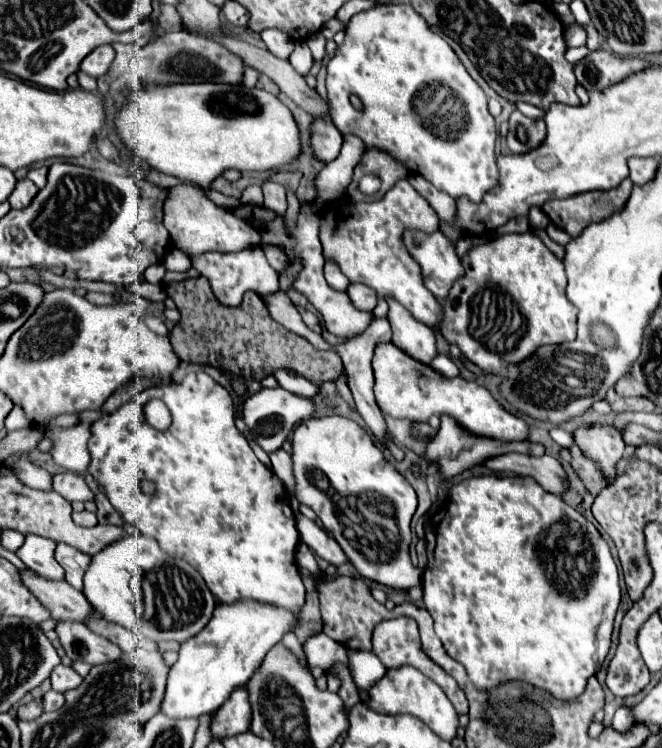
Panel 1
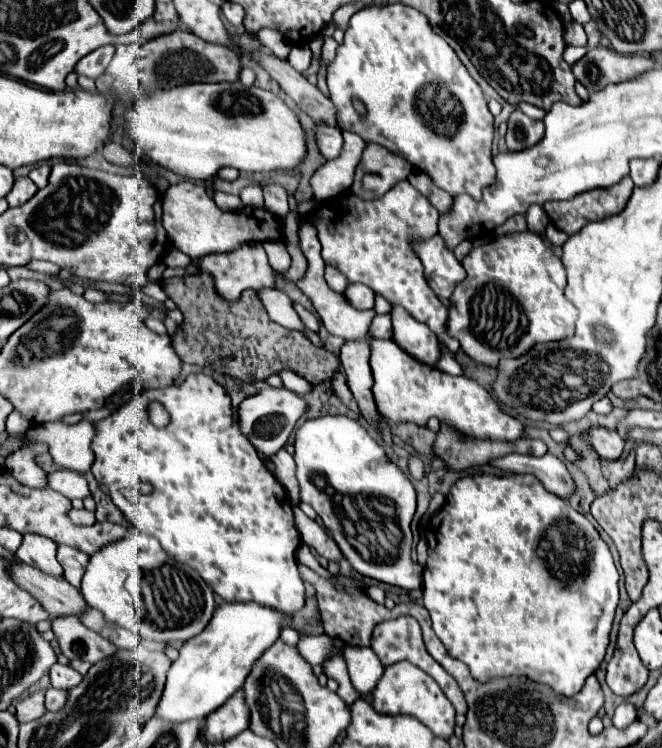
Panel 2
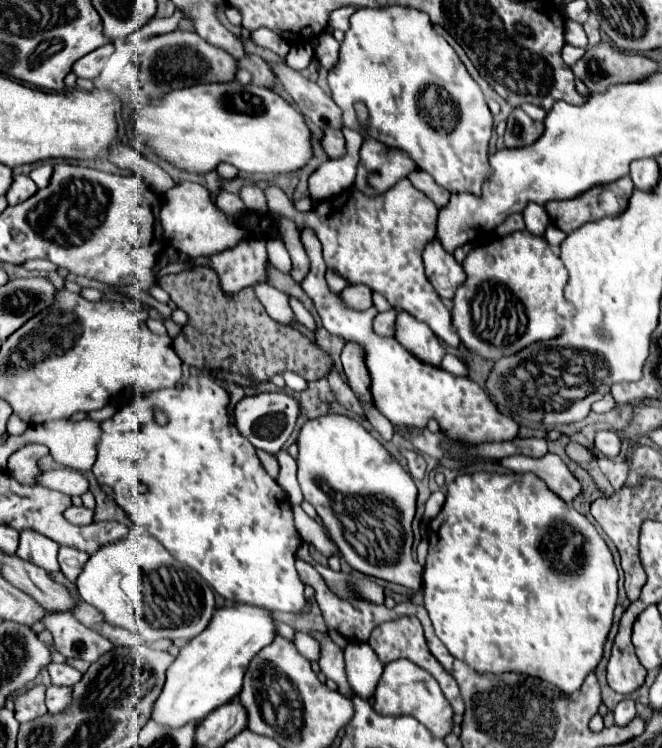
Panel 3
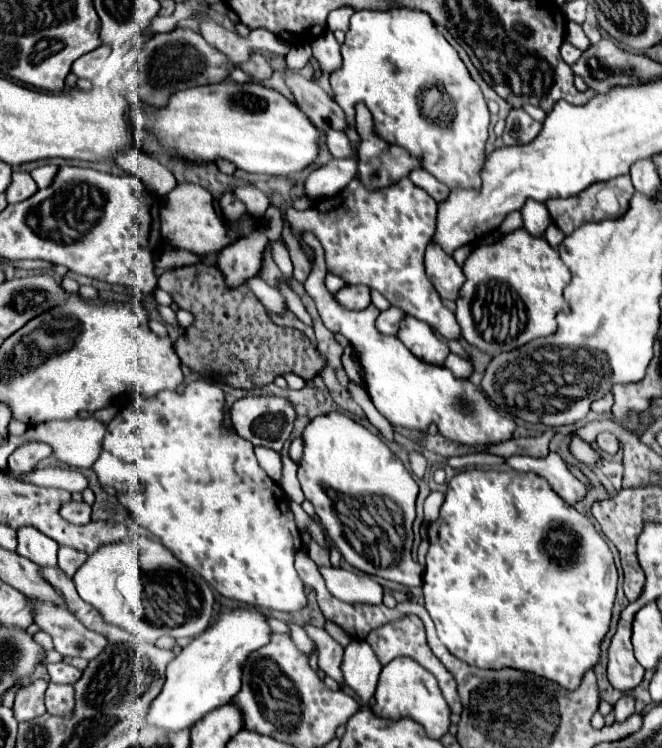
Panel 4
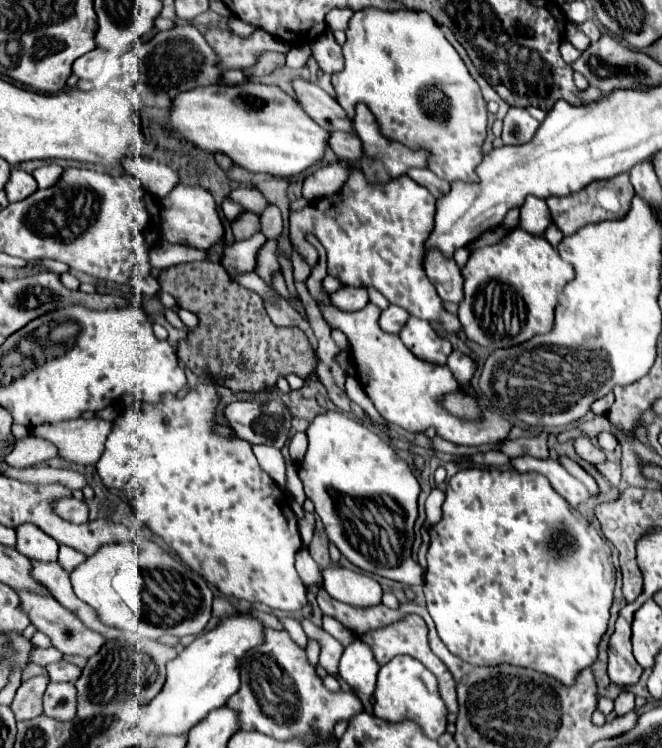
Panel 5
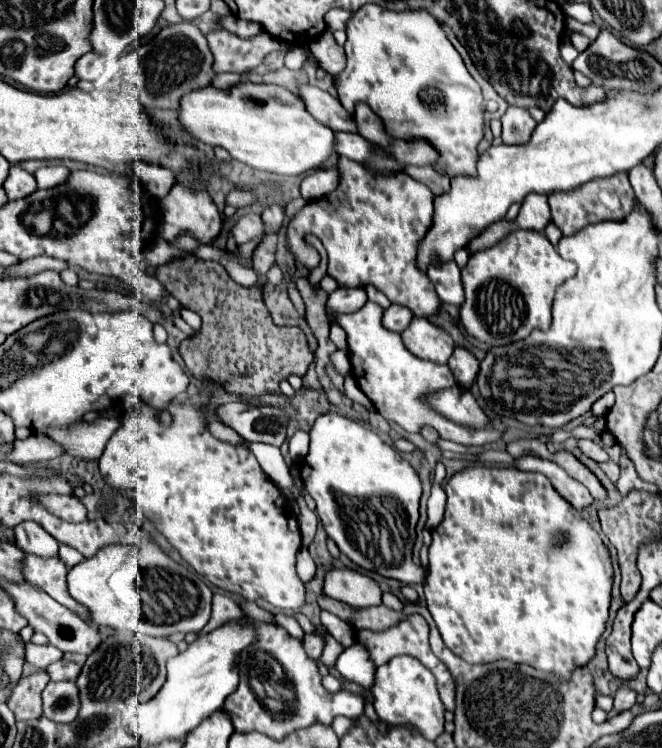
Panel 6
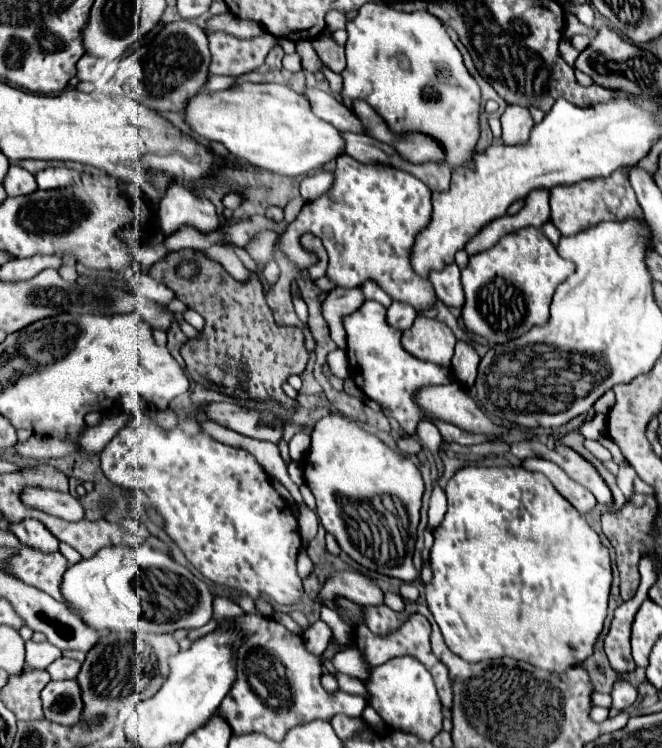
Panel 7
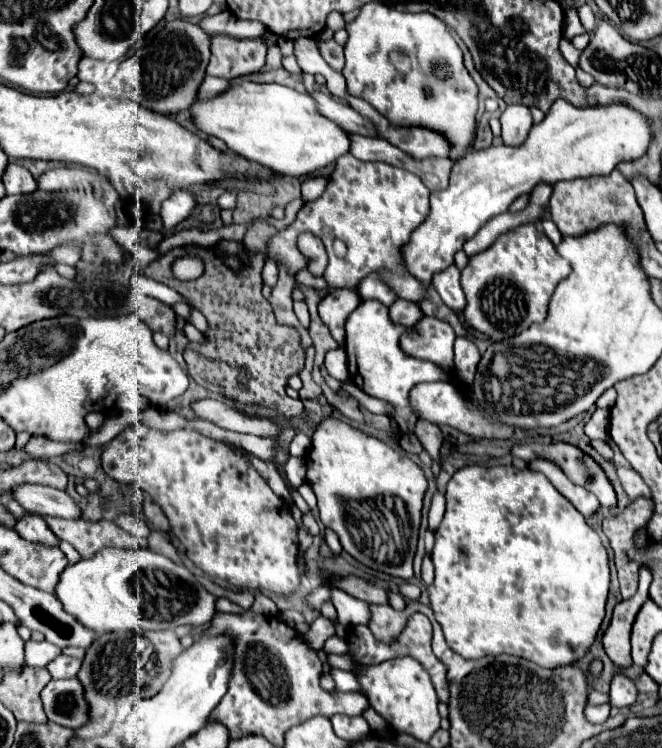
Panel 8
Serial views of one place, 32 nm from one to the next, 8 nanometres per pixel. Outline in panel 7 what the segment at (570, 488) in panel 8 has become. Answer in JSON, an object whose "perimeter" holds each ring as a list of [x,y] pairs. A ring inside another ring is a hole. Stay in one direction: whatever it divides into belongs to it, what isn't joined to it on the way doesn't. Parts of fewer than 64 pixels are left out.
{"perimeter":[[[526,458],[522,460],[520,468],[524,470],[532,470],[532,472],[542,472],[552,484],[554,488],[582,514],[586,514],[588,510],[592,510],[596,506],[596,498],[578,482],[574,482],[560,466],[556,466],[554,462],[548,462],[544,458]]]}

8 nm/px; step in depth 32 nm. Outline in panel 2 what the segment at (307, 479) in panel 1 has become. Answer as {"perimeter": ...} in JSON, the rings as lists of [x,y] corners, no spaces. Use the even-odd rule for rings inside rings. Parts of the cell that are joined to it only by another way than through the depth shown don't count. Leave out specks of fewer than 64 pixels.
{"perimeter":[[[320,416],[320,418],[306,420],[296,430],[294,448],[296,448],[294,462],[296,462],[296,478],[300,486],[300,502],[306,502],[316,510],[316,514],[324,522],[324,528],[336,540],[336,544],[340,546],[342,554],[352,564],[352,568],[358,574],[366,578],[374,578],[384,584],[392,584],[406,590],[420,588],[422,566],[414,564],[410,558],[410,544],[413,542],[410,522],[416,512],[416,492],[408,476],[386,458],[382,446],[352,418]]]}

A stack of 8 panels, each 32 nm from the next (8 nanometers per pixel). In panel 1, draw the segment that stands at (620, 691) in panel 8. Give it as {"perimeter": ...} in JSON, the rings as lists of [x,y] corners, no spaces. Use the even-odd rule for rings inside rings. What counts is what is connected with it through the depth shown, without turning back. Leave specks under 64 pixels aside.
{"perimeter":[[[620,708],[620,710],[616,710],[616,714],[614,714],[614,720],[612,720],[612,728],[616,730],[616,732],[628,732],[628,728],[632,728],[632,722],[634,718],[632,718],[632,712],[630,712],[630,708]]]}

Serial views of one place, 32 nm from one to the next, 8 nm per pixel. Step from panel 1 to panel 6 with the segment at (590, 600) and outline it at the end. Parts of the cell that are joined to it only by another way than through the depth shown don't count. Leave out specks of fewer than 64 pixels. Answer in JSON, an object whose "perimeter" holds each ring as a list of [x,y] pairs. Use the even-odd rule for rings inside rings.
{"perimeter":[[[466,468],[456,472],[446,484],[446,512],[444,520],[432,530],[432,544],[428,548],[428,576],[424,582],[424,594],[428,610],[438,626],[444,644],[462,660],[470,664],[488,664],[496,660],[512,660],[514,664],[528,664],[540,668],[564,680],[570,680],[576,668],[584,668],[596,654],[596,644],[606,630],[608,608],[612,600],[614,570],[610,562],[610,552],[598,532],[576,512],[538,472],[522,472],[518,468]]]}

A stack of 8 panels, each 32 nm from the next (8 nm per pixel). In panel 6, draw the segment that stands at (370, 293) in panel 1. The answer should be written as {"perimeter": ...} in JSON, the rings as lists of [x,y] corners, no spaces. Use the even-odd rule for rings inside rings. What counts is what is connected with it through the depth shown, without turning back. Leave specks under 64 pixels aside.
{"perimeter":[[[338,288],[328,296],[326,308],[330,312],[356,312],[366,304],[368,296],[364,288]]]}

